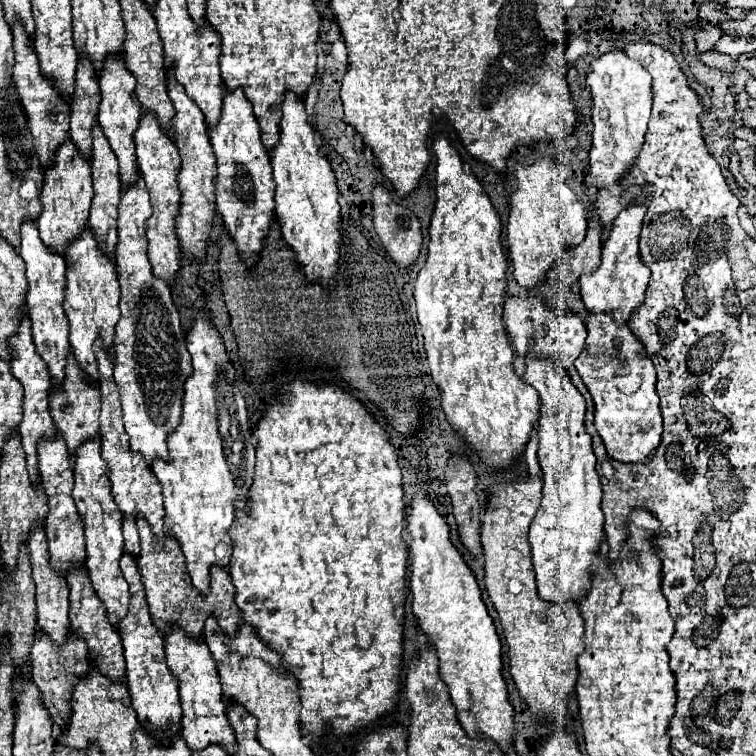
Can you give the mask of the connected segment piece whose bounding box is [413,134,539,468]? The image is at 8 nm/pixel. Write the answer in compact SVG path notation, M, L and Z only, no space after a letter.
M437 134L433 140L433 152L437 156L437 200L429 226L431 242L427 262L417 274L413 294L425 338L427 362L433 382L439 386L441 404L451 426L475 452L479 452L487 468L505 468L523 452L529 434L539 420L539 398L535 388L523 384L523 378L515 372L513 348L501 322L507 270L507 260L501 250L501 222L479 180L463 172L463 162L447 134Z

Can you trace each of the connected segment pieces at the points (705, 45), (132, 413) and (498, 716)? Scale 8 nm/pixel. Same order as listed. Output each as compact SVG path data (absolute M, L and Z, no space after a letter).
M705 20L695 22L695 42L697 42L697 50L699 52L707 52L713 50L713 44L723 36L723 30L717 24L709 24Z
M139 176L133 184L127 188L121 188L121 202L119 202L119 218L117 218L117 248L115 248L115 264L119 274L119 286L121 286L121 318L115 328L115 342L113 342L113 354L115 354L115 382L121 392L121 404L123 404L123 422L125 432L129 434L129 442L133 452L141 454L141 460L151 466L155 458L169 460L167 456L167 434L177 428L181 418L181 400L183 400L183 382L191 374L191 356L185 348L185 338L181 330L181 318L173 304L169 284L161 278L157 278L151 270L149 258L147 258L147 238L145 238L145 226L151 216L151 204L149 194L145 188L143 178Z
M419 490L407 512L407 542L411 554L411 596L413 596L413 614L417 616L419 626L425 636L435 644L439 656L439 674L447 684L451 702L457 708L457 718L469 738L493 738L507 752L515 726L513 726L513 706L507 700L505 680L501 676L501 642L493 626L493 620L487 612L487 606L481 598L481 588L473 570L465 564L463 554L451 542L451 528L445 518L439 514L433 500Z

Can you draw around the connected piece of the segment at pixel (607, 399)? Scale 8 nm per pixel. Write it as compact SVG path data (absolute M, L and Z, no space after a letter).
M585 310L585 326L585 350L575 360L575 368L593 396L595 428L603 438L607 454L621 462L647 460L659 446L663 430L653 362L649 360L649 354L645 354L641 340L629 332L629 324L621 320L621 312Z

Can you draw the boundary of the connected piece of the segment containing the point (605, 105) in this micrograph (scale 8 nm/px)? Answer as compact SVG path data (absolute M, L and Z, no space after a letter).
M611 50L591 62L591 70L587 72L587 84L595 102L595 128L593 148L589 152L589 172L585 176L585 182L603 188L617 182L629 170L633 158L641 152L653 100L651 76L649 72L645 72L639 60L629 58L623 50Z

